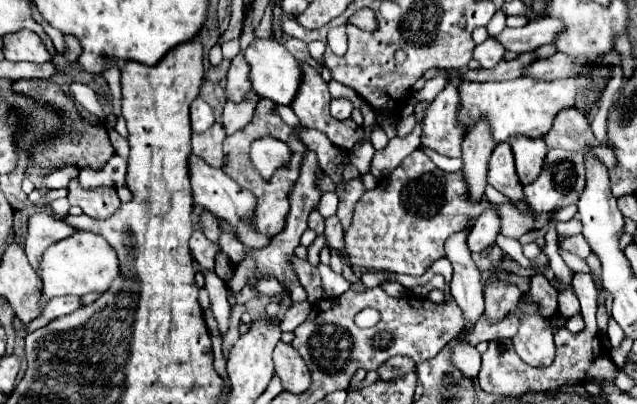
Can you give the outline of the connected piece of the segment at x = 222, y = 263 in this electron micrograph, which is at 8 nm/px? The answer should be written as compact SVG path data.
M219 251L217 254L215 272L224 281L228 281L233 277L233 264L223 251Z

